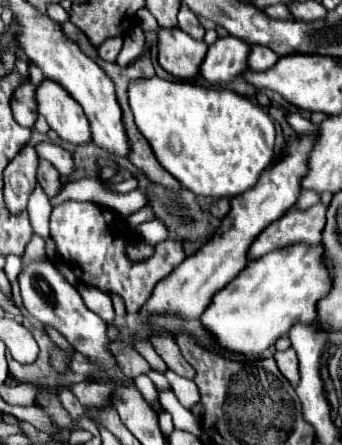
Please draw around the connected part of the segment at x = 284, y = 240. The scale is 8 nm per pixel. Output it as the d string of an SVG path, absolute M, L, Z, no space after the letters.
M316 203L310 209L302 211L292 207L286 215L278 221L268 225L262 235L250 247L250 257L258 259L274 249L294 245L294 243L308 243L316 245L322 241L322 229L326 225L326 205Z

